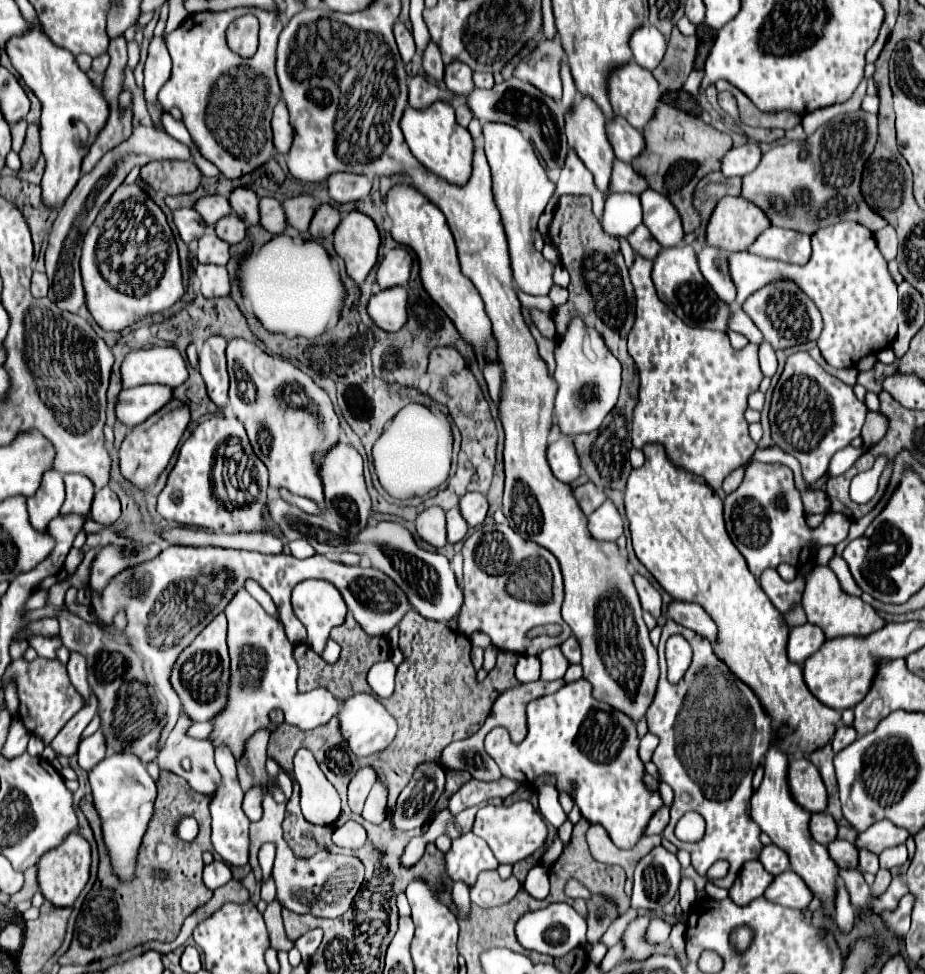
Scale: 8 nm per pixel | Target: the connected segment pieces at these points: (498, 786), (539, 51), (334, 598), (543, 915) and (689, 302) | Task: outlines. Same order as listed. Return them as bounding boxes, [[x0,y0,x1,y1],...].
[[448,776,520,814],[514,34,566,100],[292,580,346,654],[516,902,586,956],[652,246,732,332]]

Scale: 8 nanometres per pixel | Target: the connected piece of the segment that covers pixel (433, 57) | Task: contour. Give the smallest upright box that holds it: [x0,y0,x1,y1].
[422,42,444,84]

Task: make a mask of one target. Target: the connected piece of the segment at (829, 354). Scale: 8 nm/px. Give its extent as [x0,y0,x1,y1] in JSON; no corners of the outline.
[728,222,898,368]

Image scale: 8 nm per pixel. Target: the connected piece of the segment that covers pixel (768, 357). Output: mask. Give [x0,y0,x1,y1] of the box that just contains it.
[760,342,778,376]

